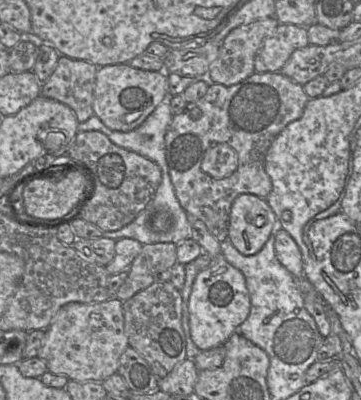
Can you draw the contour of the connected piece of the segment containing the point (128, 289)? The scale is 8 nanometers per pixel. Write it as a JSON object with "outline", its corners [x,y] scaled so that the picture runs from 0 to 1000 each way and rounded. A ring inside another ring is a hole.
{"outline":[[[393,610],[393,625],[355,670],[355,693],[321,733],[335,753],[366,745],[432,705],[471,703],[490,655],[490,610]]]}

